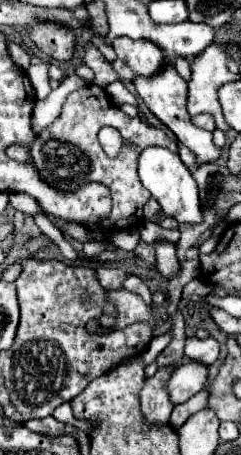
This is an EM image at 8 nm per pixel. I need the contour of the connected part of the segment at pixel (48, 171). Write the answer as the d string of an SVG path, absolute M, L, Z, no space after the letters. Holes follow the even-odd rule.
M88 85L82 87L74 93L68 95L60 117L48 125L42 133L36 135L36 141L32 143L32 163L38 171L38 175L54 189L58 191L76 191L78 187L98 181L106 185L112 193L112 211L108 217L106 229L130 229L138 227L142 219L142 207L150 199L150 193L146 187L142 187L136 167L138 167L138 157L146 147L166 147L174 153L178 153L178 145L162 131L156 127L150 127L144 119L140 117L128 117L124 111L120 111L106 91L98 85ZM102 127L114 127L120 131L124 143L120 153L112 159L106 157L98 143L98 131Z

